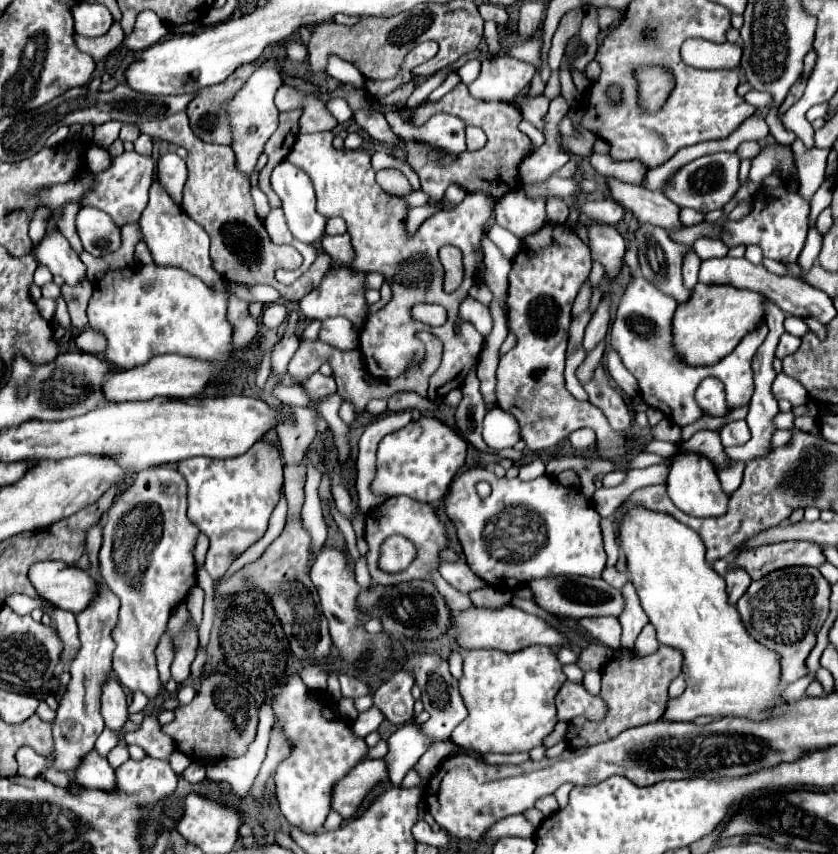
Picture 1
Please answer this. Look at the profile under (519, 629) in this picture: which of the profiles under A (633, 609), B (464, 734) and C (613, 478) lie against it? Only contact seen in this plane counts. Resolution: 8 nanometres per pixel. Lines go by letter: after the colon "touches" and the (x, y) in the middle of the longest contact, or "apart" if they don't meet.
A: apart
B: touches (512, 652)
C: apart

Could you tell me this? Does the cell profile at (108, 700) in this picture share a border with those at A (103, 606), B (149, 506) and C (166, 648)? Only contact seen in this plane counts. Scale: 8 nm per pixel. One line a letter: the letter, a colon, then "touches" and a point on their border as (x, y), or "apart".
A: touches (100, 703)
B: touches (117, 679)
C: apart

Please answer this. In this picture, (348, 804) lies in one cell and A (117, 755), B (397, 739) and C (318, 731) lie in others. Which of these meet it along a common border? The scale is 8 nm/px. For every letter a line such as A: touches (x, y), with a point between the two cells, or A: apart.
A: apart
B: touches (386, 768)
C: touches (340, 779)

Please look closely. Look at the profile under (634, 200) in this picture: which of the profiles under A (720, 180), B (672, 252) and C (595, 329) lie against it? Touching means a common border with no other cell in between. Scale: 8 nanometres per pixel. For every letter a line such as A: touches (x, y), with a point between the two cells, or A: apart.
A: touches (670, 199)
B: touches (657, 225)
C: apart

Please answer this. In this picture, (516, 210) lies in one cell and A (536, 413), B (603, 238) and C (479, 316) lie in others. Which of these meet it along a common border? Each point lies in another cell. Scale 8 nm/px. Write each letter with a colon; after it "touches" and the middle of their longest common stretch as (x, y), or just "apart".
A: touches (535, 232)
B: apart
C: apart

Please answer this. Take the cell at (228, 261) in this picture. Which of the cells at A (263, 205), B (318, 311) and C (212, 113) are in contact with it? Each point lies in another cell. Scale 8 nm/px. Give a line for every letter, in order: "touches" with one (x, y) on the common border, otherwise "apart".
A: touches (253, 204)
B: touches (323, 276)
C: touches (198, 136)

